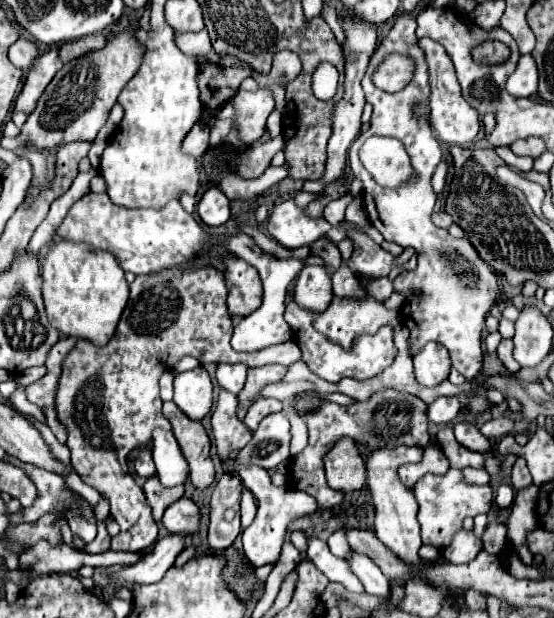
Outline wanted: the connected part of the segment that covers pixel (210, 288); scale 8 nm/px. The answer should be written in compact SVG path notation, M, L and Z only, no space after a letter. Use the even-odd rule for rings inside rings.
M204 266L204 268L198 268L198 270L182 270L182 268L168 268L164 272L154 272L154 274L146 274L146 276L136 276L136 280L130 284L130 300L128 300L128 306L118 322L118 328L116 328L116 334L112 336L112 340L104 346L104 348L98 348L94 344L90 344L88 340L80 340L76 342L74 350L68 352L68 356L64 358L62 362L62 374L60 374L60 380L58 380L58 388L56 388L56 414L58 414L58 420L60 424L64 424L64 428L68 428L68 442L66 446L70 448L70 454L72 454L72 464L74 468L78 470L80 478L88 480L88 484L94 484L94 488L102 494L108 496L110 500L110 512L114 516L114 520L120 524L120 534L116 538L112 538L112 550L124 550L124 552L138 552L138 550L148 550L156 538L158 538L158 526L156 522L152 520L152 512L148 508L148 502L146 502L146 496L142 492L142 488L138 486L138 482L131 475L127 458L128 454L138 448L138 446L146 446L150 444L152 440L152 432L156 428L164 428L164 430L170 430L170 422L162 416L162 400L160 400L160 386L158 386L158 380L164 372L170 372L174 368L174 364L178 360L182 360L184 356L194 356L196 360L200 360L200 364L220 364L220 362L230 362L230 364L236 364L236 362L242 362L246 364L248 368L256 368L256 366L266 366L266 364L284 364L284 366L290 366L294 364L296 360L300 360L300 348L296 342L284 342L284 344L276 344L276 346L270 346L270 348L264 348L260 352L254 352L254 354L244 354L244 352L236 352L230 348L230 336L232 336L232 316L228 312L228 306L226 306L226 298L228 298L228 286L224 286L224 274L220 270L216 270L214 266ZM96 384L98 384L98 394L100 394L100 406L96 406Z

